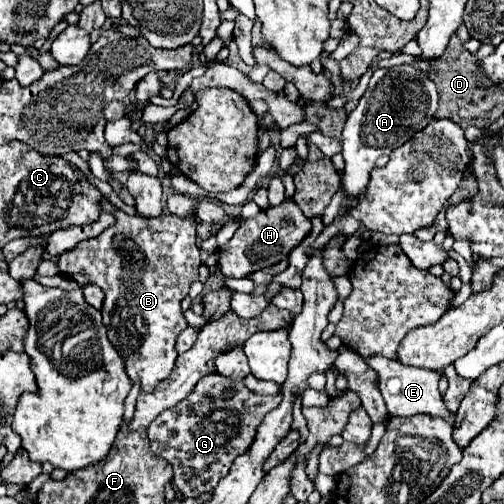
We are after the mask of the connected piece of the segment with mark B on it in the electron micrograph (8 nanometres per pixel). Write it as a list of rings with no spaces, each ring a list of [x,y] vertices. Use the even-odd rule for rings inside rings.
[[[124,211],[116,213],[116,223],[102,231],[98,237],[78,243],[74,249],[58,255],[58,269],[62,275],[74,279],[80,285],[94,283],[104,291],[102,321],[108,329],[108,339],[114,349],[120,353],[126,373],[132,375],[132,381],[140,383],[142,393],[152,393],[160,381],[164,381],[176,363],[176,339],[182,329],[188,327],[180,301],[188,295],[190,285],[198,279],[200,267],[200,247],[196,237],[196,219],[194,217],[142,217],[126,215]]]

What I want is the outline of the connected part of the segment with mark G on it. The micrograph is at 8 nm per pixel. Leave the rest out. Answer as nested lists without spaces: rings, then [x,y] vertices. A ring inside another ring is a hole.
[[[208,373],[182,403],[168,409],[160,421],[156,419],[150,425],[150,449],[174,467],[174,485],[180,489],[182,497],[200,497],[228,475],[234,459],[254,441],[258,423],[262,423],[266,413],[278,407],[280,399],[280,395],[266,397],[248,391],[244,383],[220,373]]]

